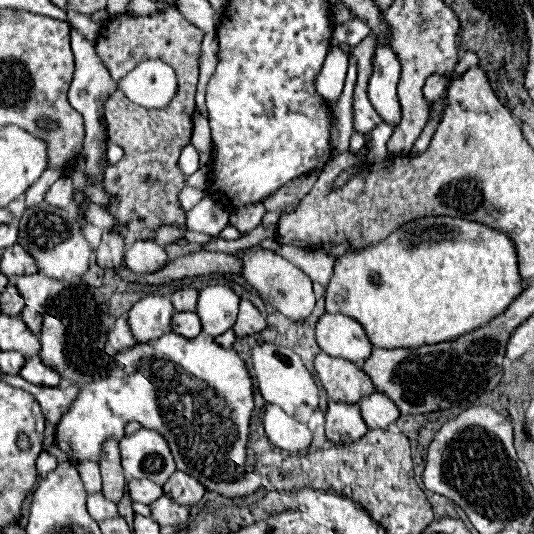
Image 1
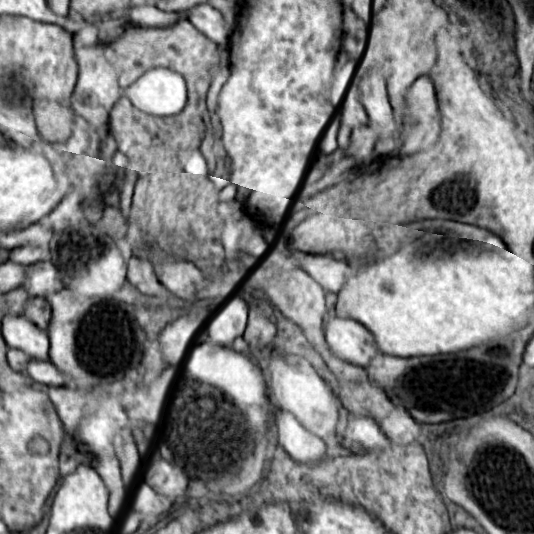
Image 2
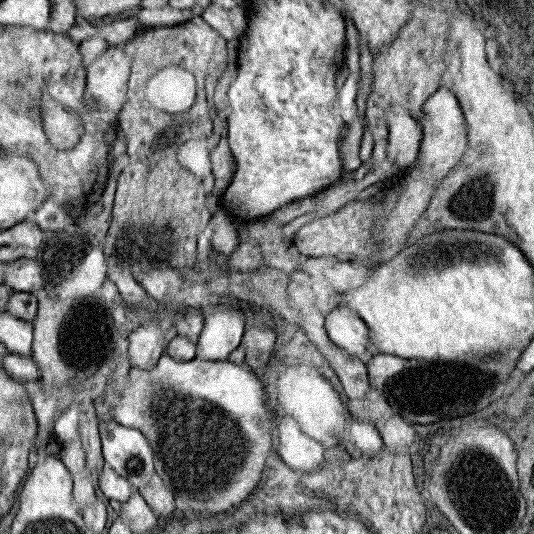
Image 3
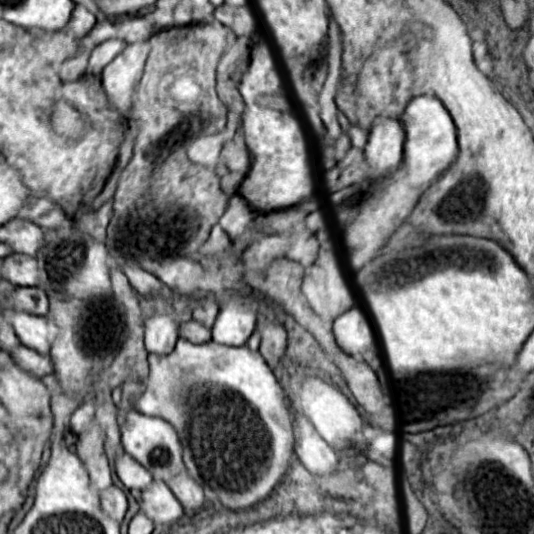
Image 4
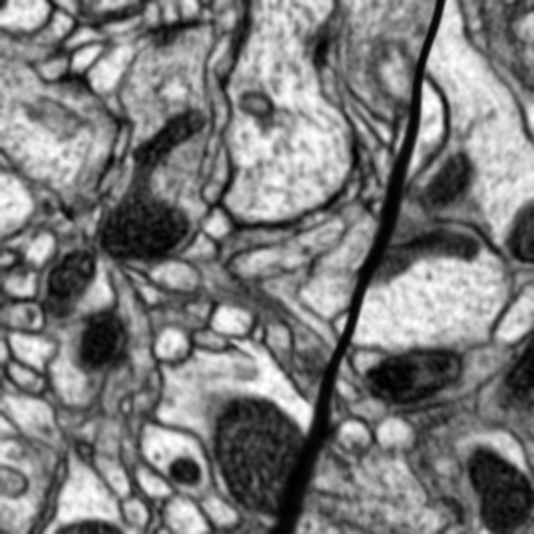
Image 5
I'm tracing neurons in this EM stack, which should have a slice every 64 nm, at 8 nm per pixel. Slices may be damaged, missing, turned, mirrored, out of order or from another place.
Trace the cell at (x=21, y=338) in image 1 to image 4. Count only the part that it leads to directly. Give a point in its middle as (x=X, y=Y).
(x=35, y=332)

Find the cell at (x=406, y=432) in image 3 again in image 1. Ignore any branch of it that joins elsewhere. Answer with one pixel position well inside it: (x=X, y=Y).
(x=378, y=410)

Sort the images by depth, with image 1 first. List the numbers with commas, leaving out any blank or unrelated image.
1, 2, 3, 4, 5

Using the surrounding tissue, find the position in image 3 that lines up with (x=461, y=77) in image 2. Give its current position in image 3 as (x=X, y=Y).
(x=485, y=82)

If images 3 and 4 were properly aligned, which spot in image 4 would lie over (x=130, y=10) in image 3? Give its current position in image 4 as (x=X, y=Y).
(x=146, y=9)

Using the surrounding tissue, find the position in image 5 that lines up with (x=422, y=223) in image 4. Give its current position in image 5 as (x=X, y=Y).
(x=409, y=212)

